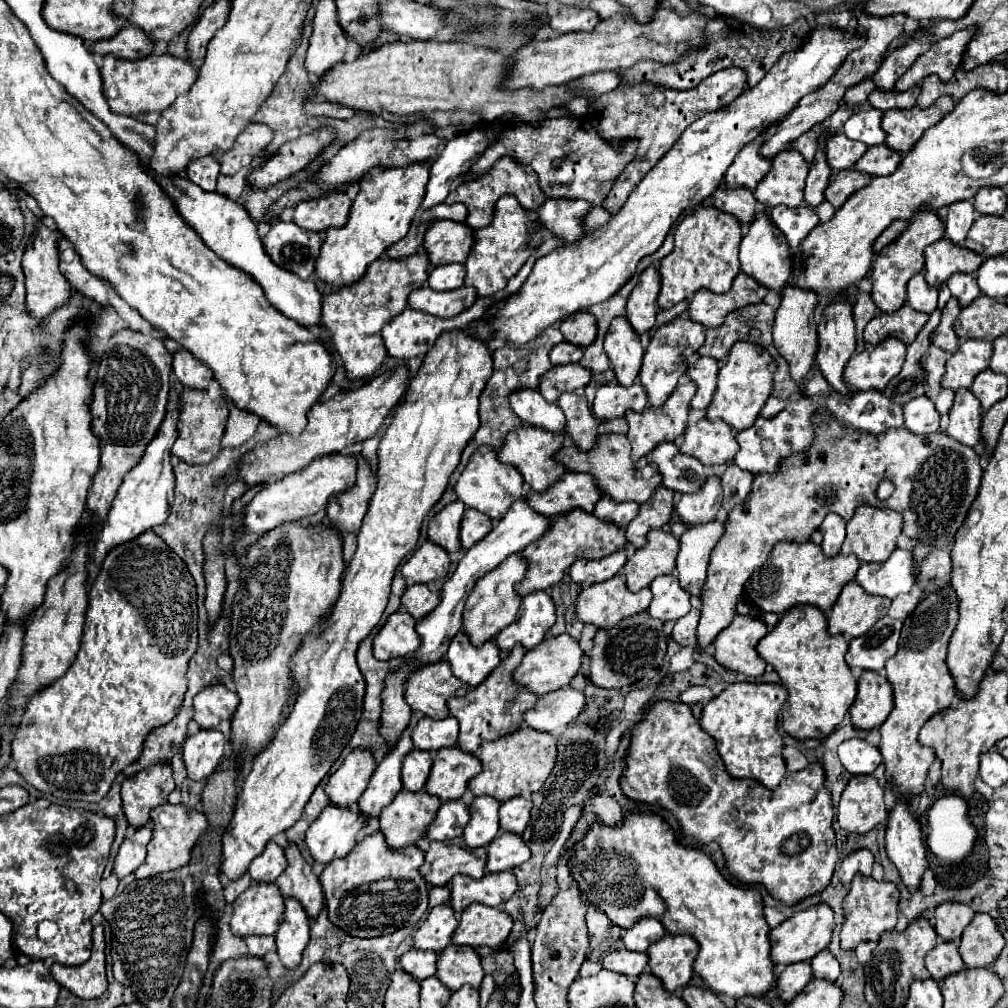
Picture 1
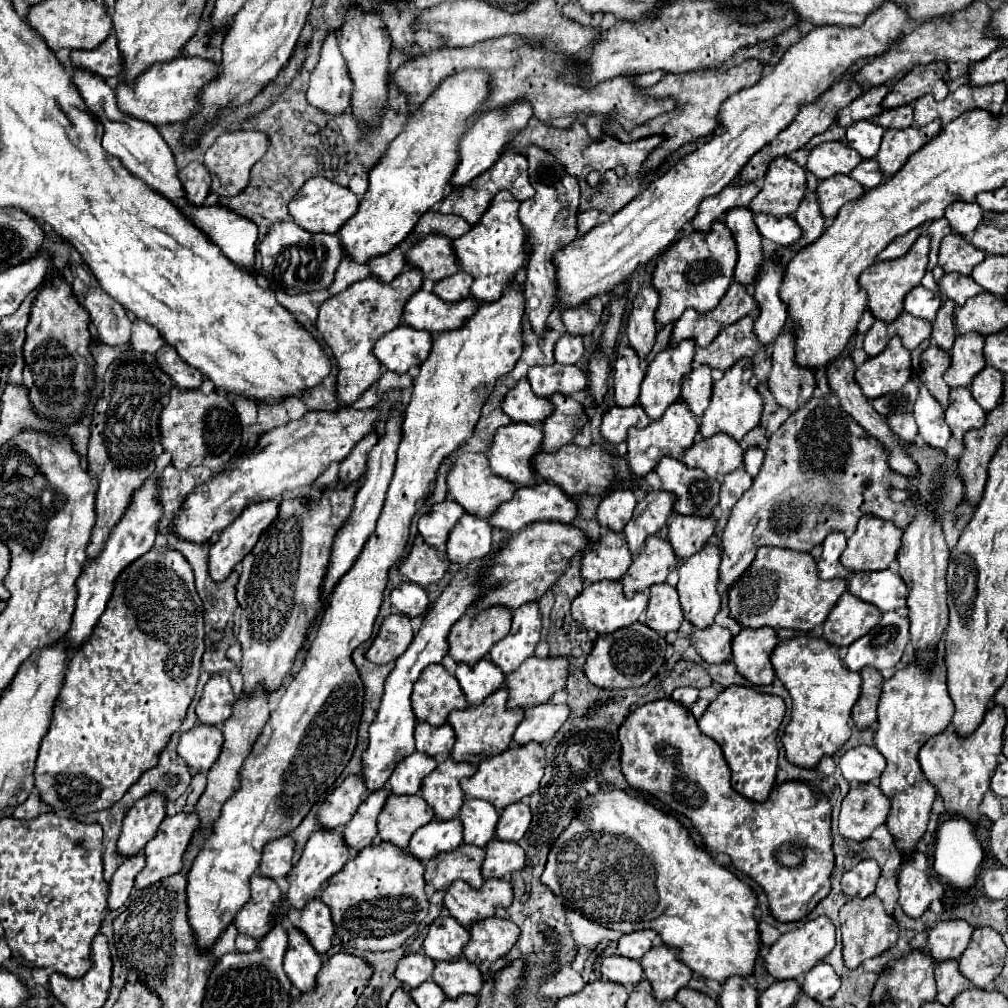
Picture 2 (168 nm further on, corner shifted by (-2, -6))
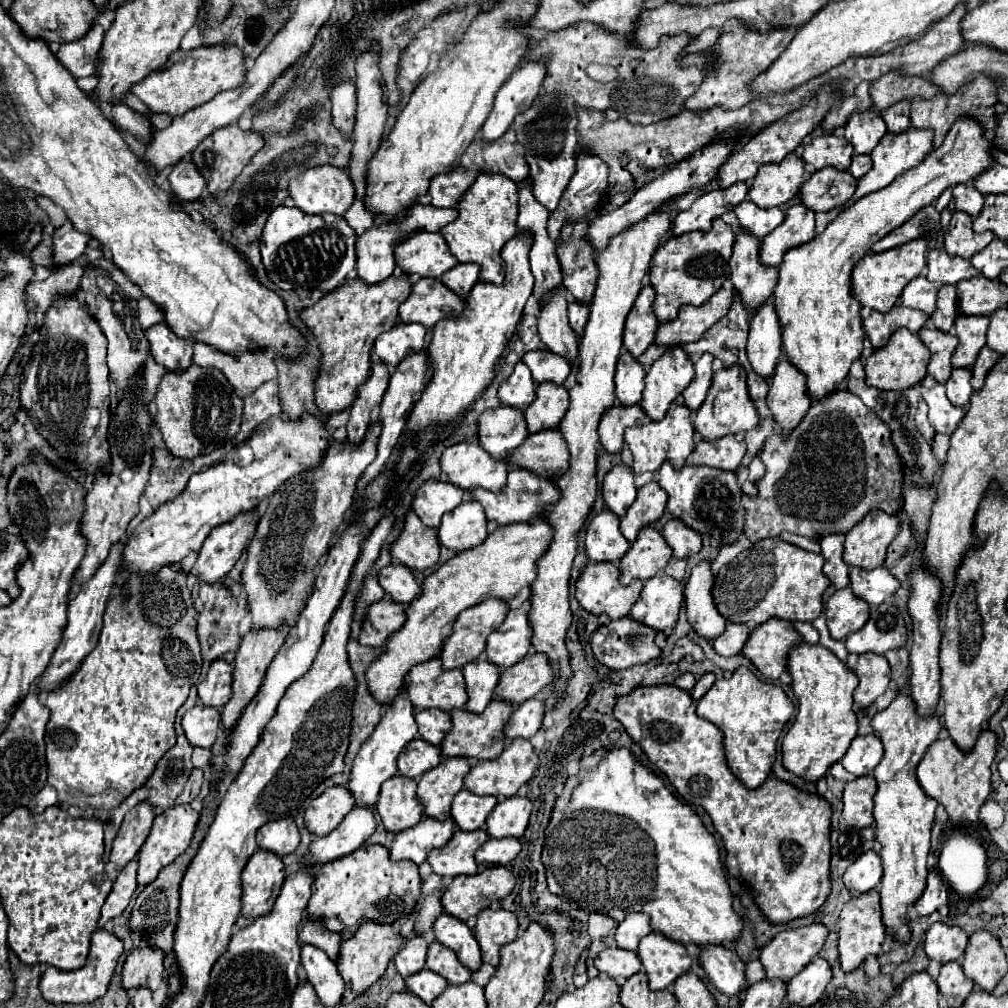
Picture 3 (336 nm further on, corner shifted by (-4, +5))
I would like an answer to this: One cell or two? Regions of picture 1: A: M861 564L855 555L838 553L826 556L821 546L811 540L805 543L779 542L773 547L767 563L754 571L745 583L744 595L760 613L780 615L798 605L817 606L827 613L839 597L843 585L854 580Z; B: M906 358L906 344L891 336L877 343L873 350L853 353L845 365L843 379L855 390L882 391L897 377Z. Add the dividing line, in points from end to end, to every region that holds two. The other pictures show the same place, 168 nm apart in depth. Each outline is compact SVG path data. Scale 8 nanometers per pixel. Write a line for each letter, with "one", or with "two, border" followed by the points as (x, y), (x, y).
A: one
B: one

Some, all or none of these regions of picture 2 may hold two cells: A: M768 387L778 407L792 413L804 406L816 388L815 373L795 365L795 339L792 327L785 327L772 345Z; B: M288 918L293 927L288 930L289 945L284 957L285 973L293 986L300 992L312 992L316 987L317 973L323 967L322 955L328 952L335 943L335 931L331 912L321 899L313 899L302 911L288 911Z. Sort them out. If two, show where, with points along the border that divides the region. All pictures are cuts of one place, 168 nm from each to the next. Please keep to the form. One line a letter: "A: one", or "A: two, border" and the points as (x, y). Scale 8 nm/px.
A: one
B: two, border (293, 927), (296, 927), (309, 944), (321, 955)

